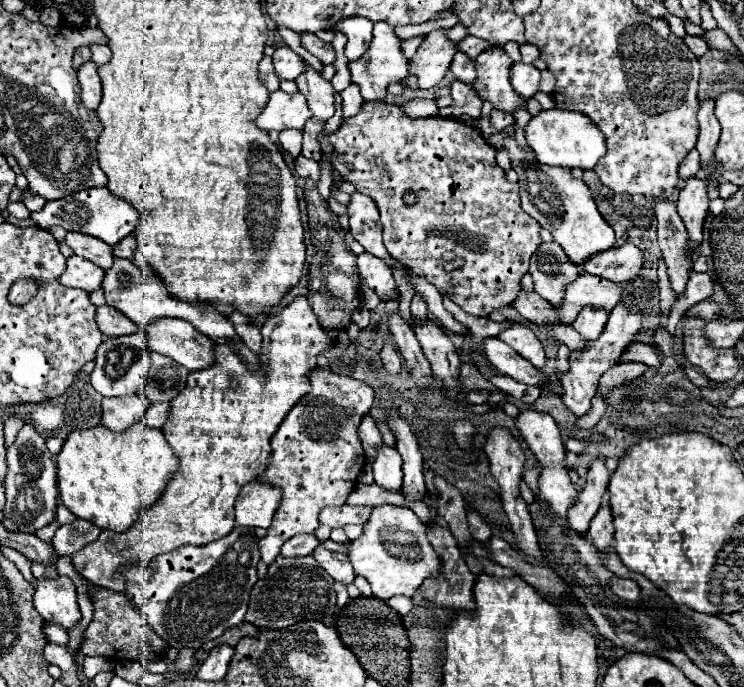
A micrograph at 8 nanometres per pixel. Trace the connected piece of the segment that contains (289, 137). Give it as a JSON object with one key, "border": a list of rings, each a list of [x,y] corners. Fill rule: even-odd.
{"border":[[[296,129],[282,131],[280,133],[280,145],[282,145],[282,149],[286,149],[286,153],[290,157],[298,157],[300,145],[302,145],[302,131],[296,131]]]}

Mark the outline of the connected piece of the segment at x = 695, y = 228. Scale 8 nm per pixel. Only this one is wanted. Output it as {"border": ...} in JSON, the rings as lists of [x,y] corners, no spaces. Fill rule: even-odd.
{"border":[[[688,177],[686,185],[680,189],[678,197],[678,213],[688,229],[690,247],[700,245],[702,241],[702,225],[708,215],[708,183],[700,177]]]}

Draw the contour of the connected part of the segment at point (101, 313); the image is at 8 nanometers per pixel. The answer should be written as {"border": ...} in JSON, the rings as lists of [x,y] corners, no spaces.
{"border":[[[108,305],[98,307],[96,321],[98,321],[100,331],[106,337],[122,337],[122,335],[130,335],[130,333],[138,333],[140,331],[140,327],[136,323],[132,323],[132,319],[124,317],[118,309],[108,307]]]}

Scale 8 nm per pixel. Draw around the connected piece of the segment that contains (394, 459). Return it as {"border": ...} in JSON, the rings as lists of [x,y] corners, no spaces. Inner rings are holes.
{"border":[[[382,445],[374,459],[374,483],[386,491],[400,491],[402,487],[402,459],[392,447]]]}

